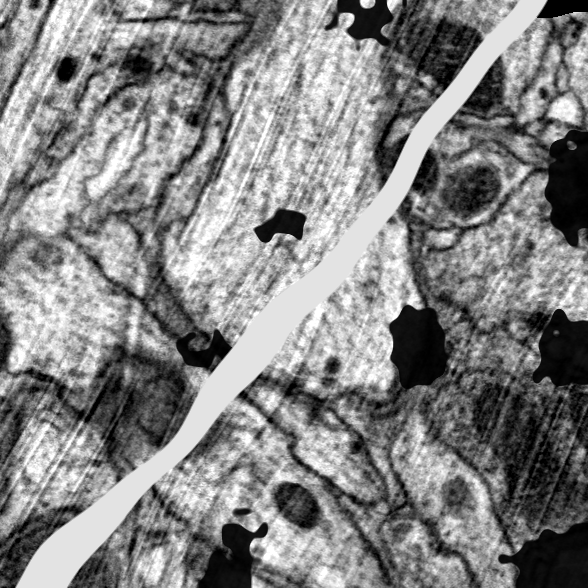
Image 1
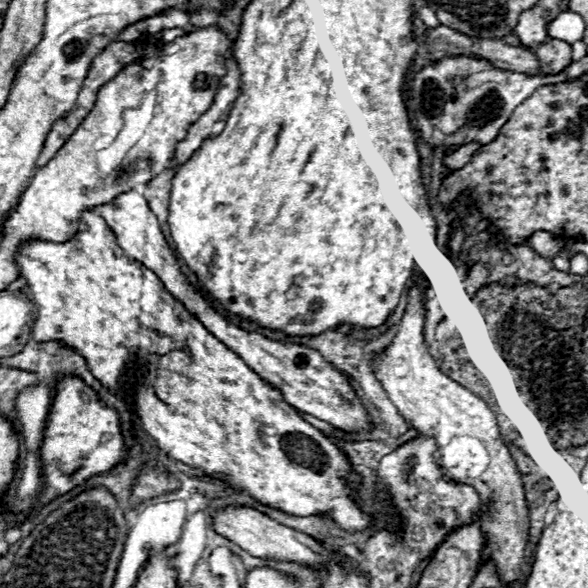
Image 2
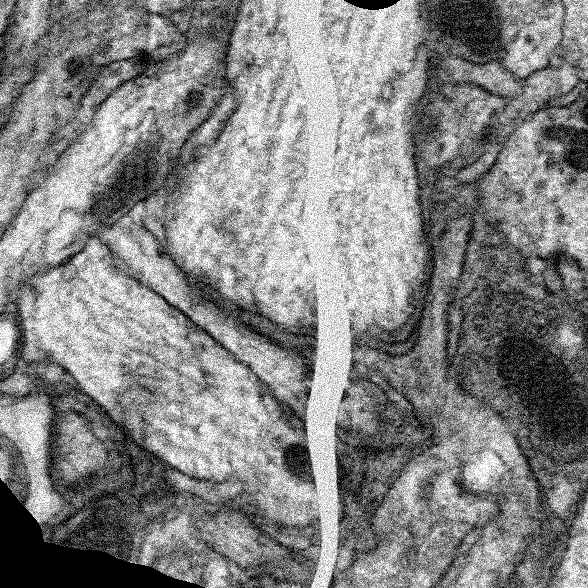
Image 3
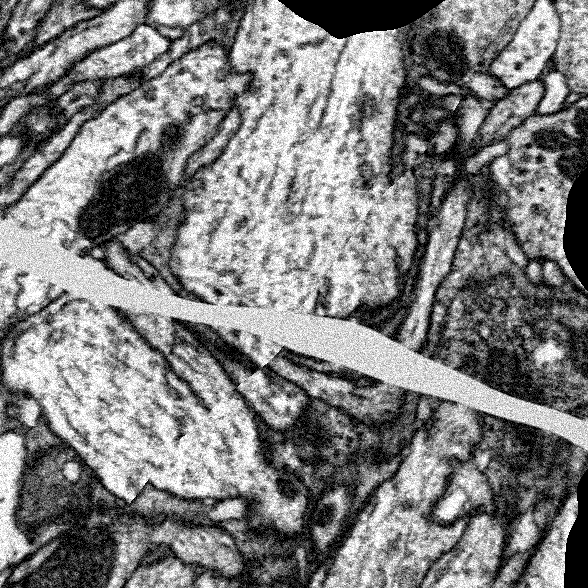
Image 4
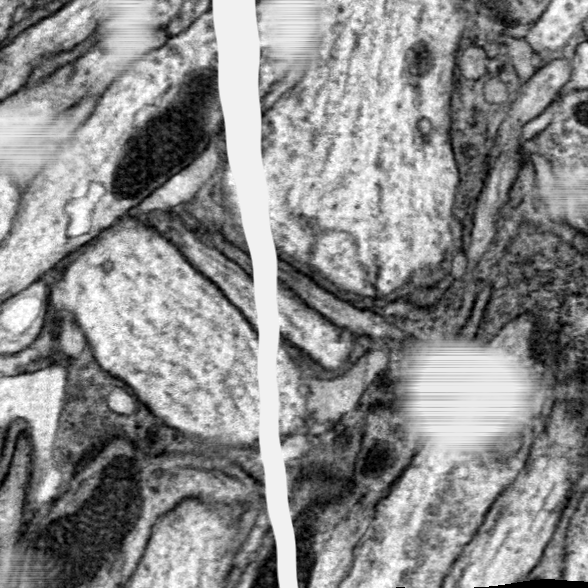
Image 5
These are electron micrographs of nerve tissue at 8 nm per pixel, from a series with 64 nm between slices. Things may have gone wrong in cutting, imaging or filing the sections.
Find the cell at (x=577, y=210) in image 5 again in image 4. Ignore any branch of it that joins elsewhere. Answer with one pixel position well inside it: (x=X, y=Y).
(x=552, y=275)

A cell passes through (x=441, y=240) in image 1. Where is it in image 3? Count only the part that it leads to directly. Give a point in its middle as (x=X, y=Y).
(x=472, y=174)

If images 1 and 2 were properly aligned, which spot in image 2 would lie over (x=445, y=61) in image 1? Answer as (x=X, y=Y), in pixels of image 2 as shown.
(x=465, y=0)

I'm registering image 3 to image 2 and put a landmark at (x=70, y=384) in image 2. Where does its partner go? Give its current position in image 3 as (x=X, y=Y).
(x=66, y=406)

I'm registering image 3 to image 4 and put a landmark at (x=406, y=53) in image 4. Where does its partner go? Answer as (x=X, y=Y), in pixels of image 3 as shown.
(x=435, y=24)

